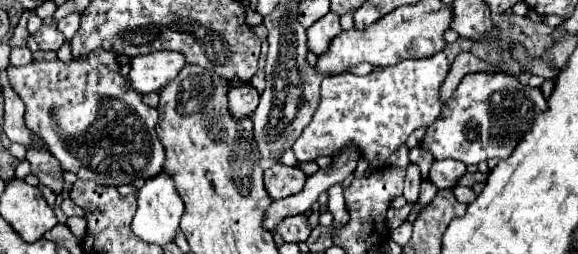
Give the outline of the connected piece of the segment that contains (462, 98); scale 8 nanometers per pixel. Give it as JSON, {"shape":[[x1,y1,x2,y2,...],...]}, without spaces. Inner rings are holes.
{"shape":[[471,73,443,103,441,115,427,127,421,147,431,151,435,159,457,159,467,165,493,157,507,159,541,111,545,111,545,97,539,87,523,85,513,75]]}

